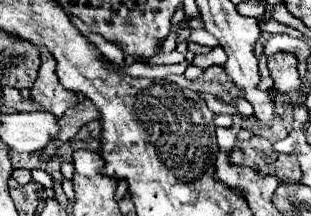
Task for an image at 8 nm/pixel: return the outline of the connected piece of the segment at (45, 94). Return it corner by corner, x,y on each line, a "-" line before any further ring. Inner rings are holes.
41,51
41,67
39,67
39,77
31,89
31,99
33,103
41,105
45,111
53,113
57,119
77,103
77,95
67,91
57,75
55,75
55,61

